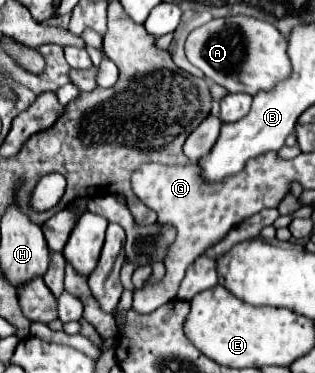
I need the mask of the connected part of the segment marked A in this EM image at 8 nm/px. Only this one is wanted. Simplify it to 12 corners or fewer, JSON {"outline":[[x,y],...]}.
{"outline":[[263,20],[195,28],[187,60],[229,92],[291,74],[287,40]]}

